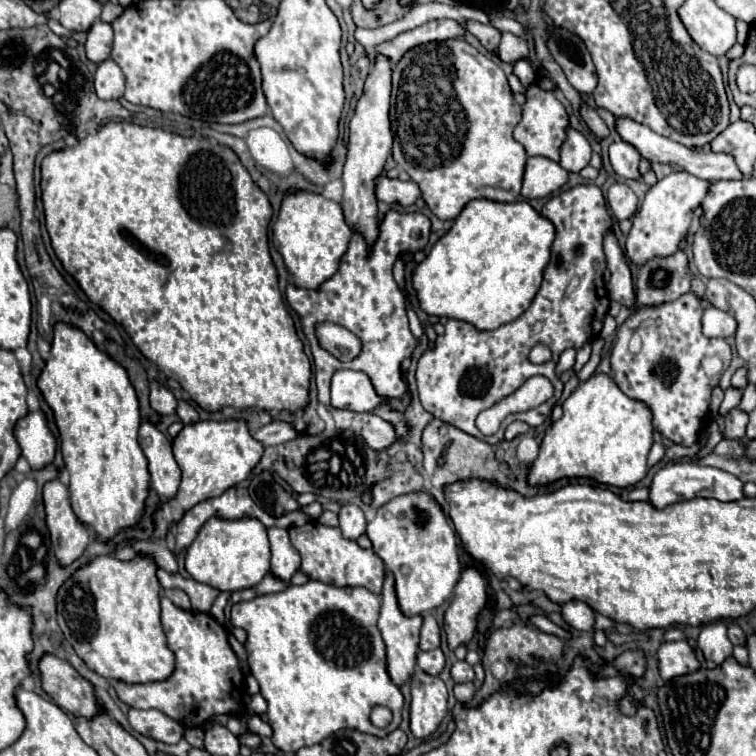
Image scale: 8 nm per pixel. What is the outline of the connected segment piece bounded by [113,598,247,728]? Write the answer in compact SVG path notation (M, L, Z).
M161 598L161 622L167 646L175 654L175 670L163 682L127 684L117 680L115 692L131 708L155 708L185 728L205 728L213 716L241 716L245 712L243 670L227 642L227 630L209 614L177 608L171 600Z

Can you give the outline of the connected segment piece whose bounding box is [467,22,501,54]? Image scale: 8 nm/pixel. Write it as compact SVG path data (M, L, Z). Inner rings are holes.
M467 22L467 28L471 34L475 34L479 38L479 42L493 54L499 52L499 42L501 42L501 32L489 24L481 24L481 22Z

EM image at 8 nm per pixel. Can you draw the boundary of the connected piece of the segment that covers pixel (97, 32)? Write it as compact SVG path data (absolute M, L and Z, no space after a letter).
M95 22L87 34L87 42L85 42L85 54L91 62L101 64L109 58L111 54L111 46L113 46L113 30L111 24L105 22Z

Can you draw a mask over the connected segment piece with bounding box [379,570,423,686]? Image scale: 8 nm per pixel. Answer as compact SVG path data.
M391 570L385 572L385 584L383 584L383 592L381 592L381 612L379 612L379 630L381 636L385 640L387 646L387 670L391 680L401 686L403 682L407 682L411 678L411 674L415 672L415 656L419 652L419 628L423 624L421 616L405 616L397 604L397 596L395 596L395 582L393 582L393 574Z

